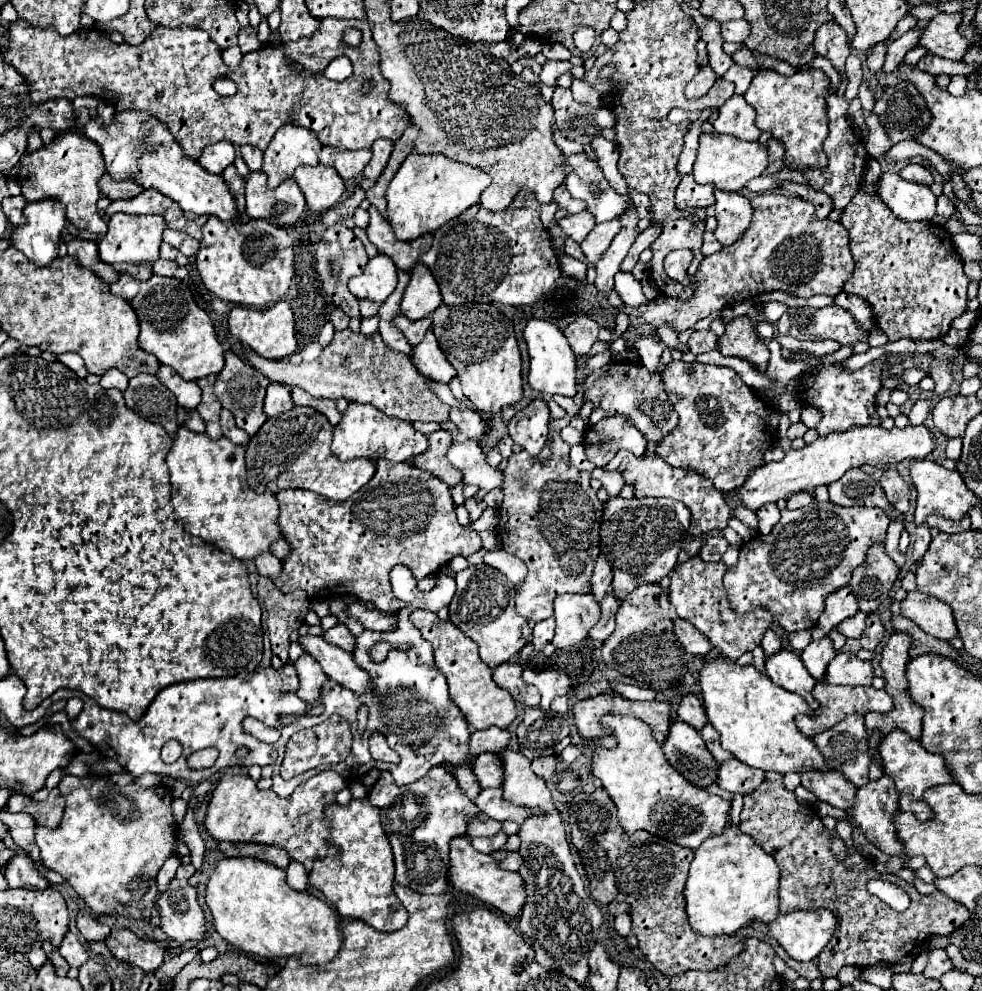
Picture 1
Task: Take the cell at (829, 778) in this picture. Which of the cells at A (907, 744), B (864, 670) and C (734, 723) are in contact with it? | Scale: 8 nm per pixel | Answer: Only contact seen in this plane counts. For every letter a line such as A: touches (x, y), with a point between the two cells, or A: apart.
A: apart
B: apart
C: touches (815, 770)

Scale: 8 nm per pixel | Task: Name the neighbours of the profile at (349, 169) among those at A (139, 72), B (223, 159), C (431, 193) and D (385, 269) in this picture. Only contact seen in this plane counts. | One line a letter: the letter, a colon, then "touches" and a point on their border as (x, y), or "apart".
A: touches (346, 149)
B: apart
C: apart
D: apart

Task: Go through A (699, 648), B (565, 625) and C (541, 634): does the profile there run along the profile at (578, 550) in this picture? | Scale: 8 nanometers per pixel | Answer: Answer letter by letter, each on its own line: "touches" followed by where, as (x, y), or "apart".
A: apart
B: touches (566, 593)
C: touches (544, 619)

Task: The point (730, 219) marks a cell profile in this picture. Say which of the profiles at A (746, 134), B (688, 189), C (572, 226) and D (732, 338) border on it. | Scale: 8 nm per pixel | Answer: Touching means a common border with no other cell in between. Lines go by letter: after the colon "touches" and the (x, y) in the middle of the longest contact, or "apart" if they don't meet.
A: apart
B: touches (714, 196)
C: apart
D: apart

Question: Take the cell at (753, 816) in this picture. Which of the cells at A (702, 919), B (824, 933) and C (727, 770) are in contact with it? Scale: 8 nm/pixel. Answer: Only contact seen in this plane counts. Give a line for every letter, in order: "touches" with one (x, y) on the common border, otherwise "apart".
A: touches (769, 855)
B: touches (813, 910)
C: touches (755, 788)

